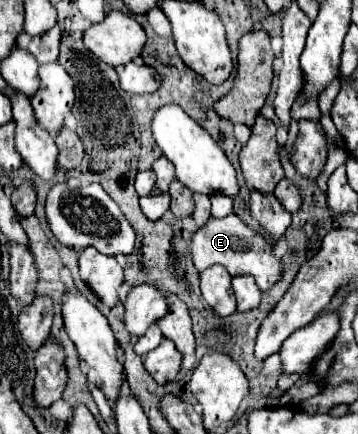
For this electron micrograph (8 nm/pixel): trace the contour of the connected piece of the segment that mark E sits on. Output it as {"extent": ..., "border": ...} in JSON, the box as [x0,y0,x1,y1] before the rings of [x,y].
{"extent":[189,214,283,292],"border":[[[229,214],[227,218],[217,220],[211,218],[209,224],[193,234],[189,248],[193,254],[193,264],[199,272],[207,270],[213,264],[221,264],[229,270],[231,276],[251,274],[263,292],[275,286],[283,274],[283,262],[273,256],[273,242],[263,238],[259,232],[253,232],[237,214]]]}

